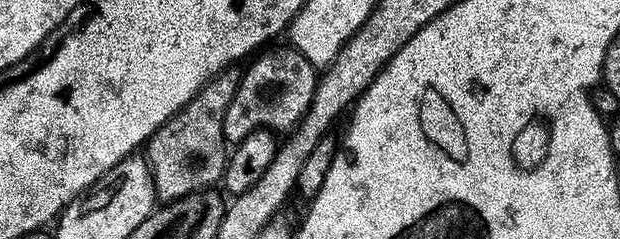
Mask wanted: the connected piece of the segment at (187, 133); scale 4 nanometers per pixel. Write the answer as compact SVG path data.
M231 68L226 69L205 85L190 104L157 128L147 141L145 156L153 169L153 181L160 201L177 200L222 183L229 155L223 134L223 122L239 79L238 73L233 71L235 70Z

